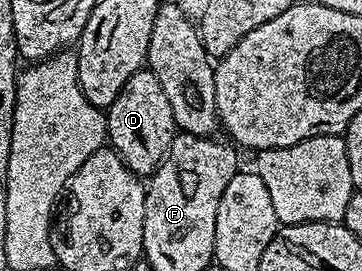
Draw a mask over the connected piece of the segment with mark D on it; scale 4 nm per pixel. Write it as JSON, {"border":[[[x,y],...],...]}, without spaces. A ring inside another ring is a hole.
{"border":[[[141,70],[122,86],[122,94],[106,109],[108,117],[107,143],[126,162],[126,166],[135,176],[151,177],[157,166],[164,161],[164,155],[170,150],[172,139],[177,134],[174,122],[174,110],[166,102],[166,94],[154,74]]]}

